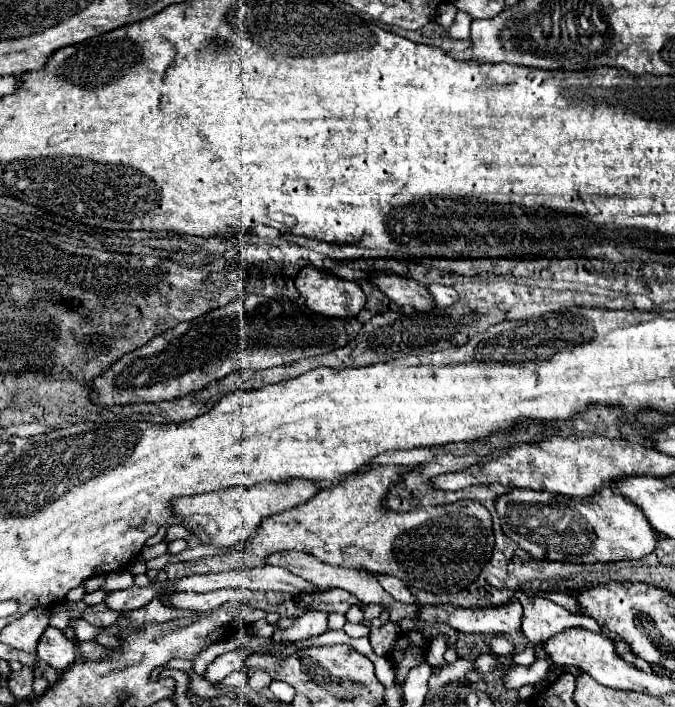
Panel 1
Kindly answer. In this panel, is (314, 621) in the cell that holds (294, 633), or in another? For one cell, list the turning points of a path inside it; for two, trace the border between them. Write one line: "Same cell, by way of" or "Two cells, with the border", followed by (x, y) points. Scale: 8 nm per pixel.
Same cell, by way of (305, 623)

